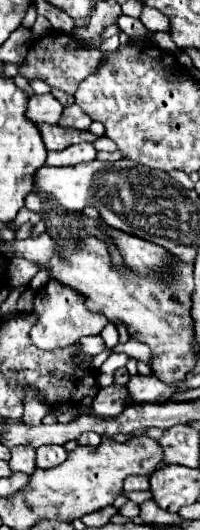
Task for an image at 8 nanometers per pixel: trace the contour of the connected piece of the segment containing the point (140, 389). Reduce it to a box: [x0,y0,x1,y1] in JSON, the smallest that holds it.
[126,376,174,404]

